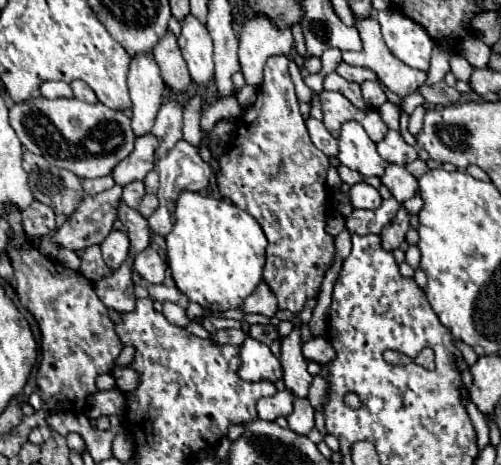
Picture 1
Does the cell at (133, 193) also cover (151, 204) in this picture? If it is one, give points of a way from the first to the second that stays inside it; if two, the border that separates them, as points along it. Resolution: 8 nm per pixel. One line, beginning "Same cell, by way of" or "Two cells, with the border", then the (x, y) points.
Two cells, with the border (137, 209), (140, 205), (140, 202), (142, 201), (142, 198), (147, 194)

